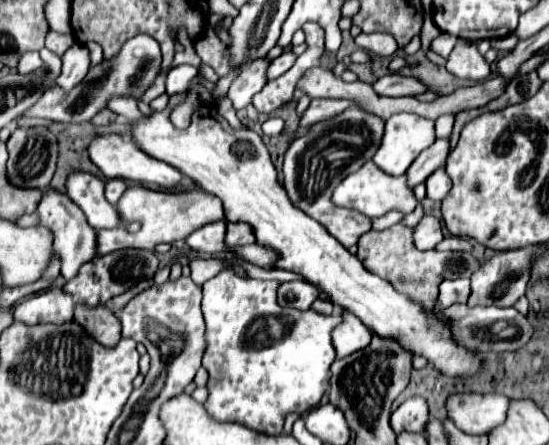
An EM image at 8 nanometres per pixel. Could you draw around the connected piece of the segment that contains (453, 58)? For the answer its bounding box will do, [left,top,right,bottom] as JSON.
[446,39,490,81]

